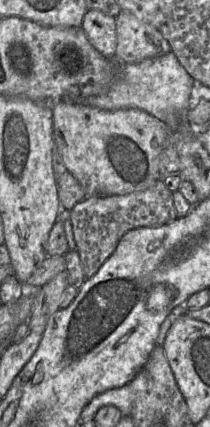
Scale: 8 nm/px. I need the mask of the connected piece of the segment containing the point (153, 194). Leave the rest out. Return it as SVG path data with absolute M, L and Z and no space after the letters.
M158 180L152 187L126 195L95 196L77 203L70 221L86 279L94 276L115 251L121 238L141 227L159 227L177 219L173 193Z

